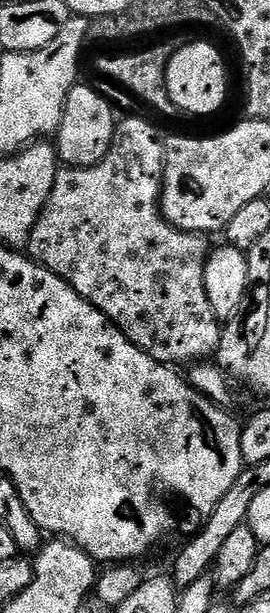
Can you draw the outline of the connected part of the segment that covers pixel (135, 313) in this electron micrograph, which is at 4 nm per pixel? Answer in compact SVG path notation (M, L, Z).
M121 116L116 123L114 139L110 151L98 163L88 167L73 165L71 167L57 168L54 179L54 191L50 191L50 199L46 199L46 207L42 207L42 215L38 215L38 223L34 223L34 231L30 235L26 246L27 256L40 265L44 265L54 275L58 275L82 299L86 299L98 311L102 311L107 317L124 332L126 339L134 343L142 351L146 351L156 361L163 365L179 366L179 361L187 363L200 363L211 358L220 347L220 335L222 332L221 318L216 316L214 307L210 307L210 295L206 295L206 263L210 252L209 238L198 233L189 233L187 229L181 229L167 220L160 203L160 187L164 183L164 141L156 134L156 129L144 117Z

